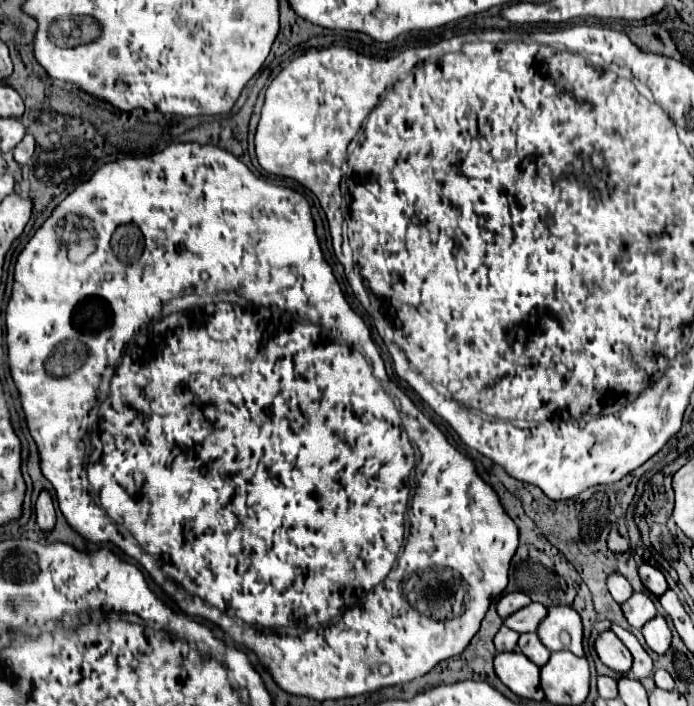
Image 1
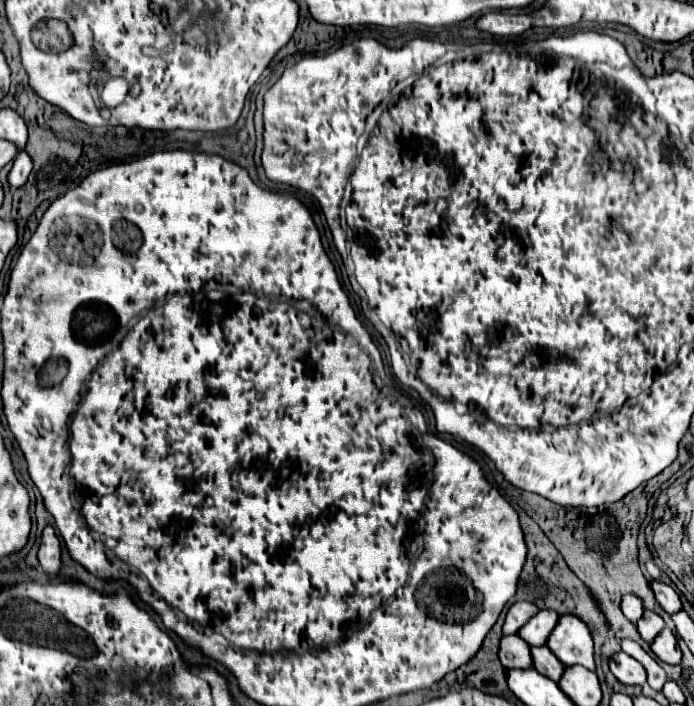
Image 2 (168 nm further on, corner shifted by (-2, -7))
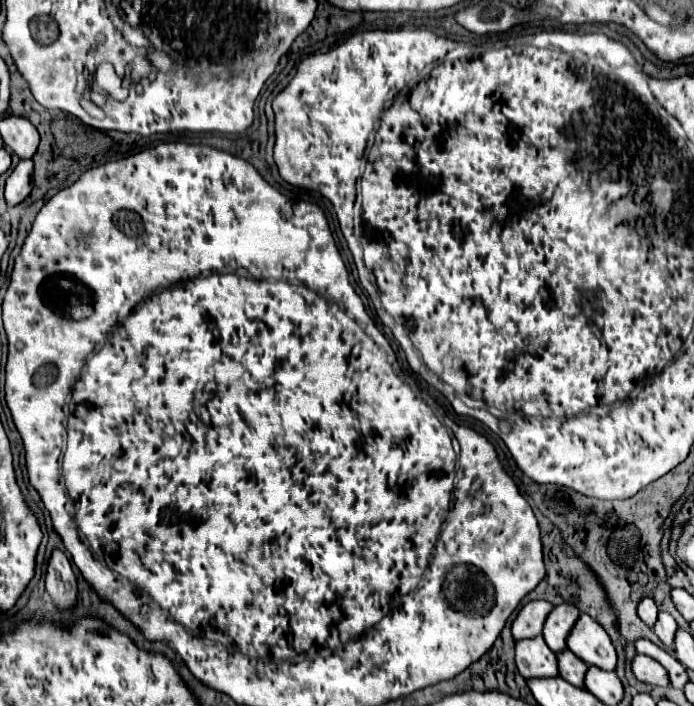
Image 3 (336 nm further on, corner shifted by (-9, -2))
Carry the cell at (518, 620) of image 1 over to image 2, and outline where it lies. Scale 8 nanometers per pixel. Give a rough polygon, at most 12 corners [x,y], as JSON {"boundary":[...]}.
{"boundary":[[539,611],[521,627],[529,645],[545,645],[557,621],[557,611]]}

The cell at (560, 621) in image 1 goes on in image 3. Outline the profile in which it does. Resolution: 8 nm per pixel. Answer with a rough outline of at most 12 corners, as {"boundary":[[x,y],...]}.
{"boundary":[[584,612],[568,650],[602,670],[616,668],[610,636]]}

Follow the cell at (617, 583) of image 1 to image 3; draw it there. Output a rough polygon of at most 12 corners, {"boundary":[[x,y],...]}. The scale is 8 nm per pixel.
{"boundary":[[652,598],[638,602],[638,616],[650,628],[654,626],[658,608]]}

